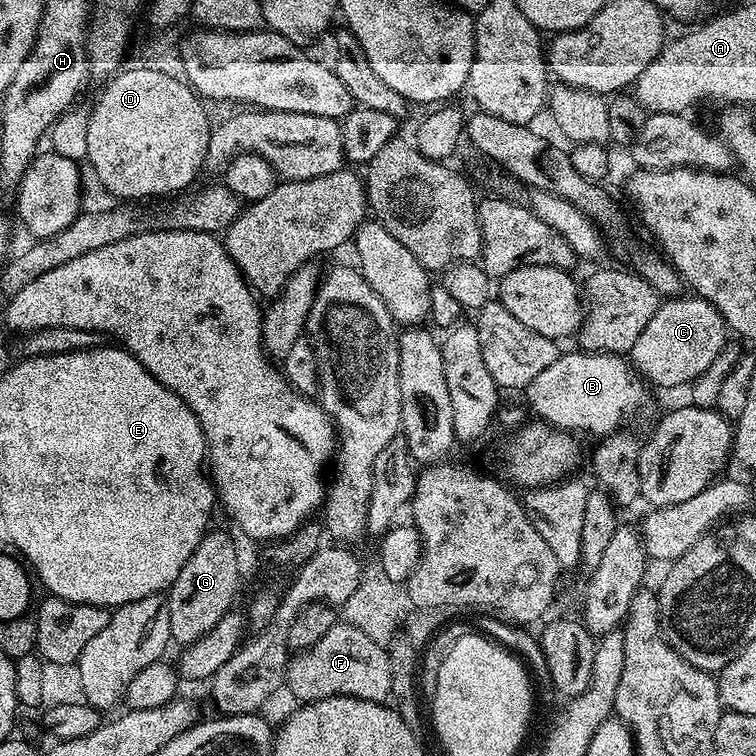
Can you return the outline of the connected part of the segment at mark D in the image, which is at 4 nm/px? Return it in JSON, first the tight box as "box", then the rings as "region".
{"box":[87,66,214,202],"region":[[[143,66],[127,68],[117,72],[101,87],[105,88],[101,90],[96,105],[88,112],[87,163],[94,174],[98,174],[102,186],[106,186],[111,196],[124,202],[137,202],[147,196],[171,197],[183,193],[180,191],[199,174],[200,167],[203,169],[208,159],[214,124],[208,121],[205,101],[183,79],[172,78]]]}

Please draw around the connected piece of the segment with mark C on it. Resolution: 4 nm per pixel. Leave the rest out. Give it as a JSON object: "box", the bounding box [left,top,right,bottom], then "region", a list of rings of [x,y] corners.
{"box":[630,294,730,388],"region":[[[695,294],[686,296],[665,299],[660,309],[654,314],[654,318],[646,322],[646,330],[642,330],[638,342],[634,342],[630,363],[649,385],[661,384],[664,388],[676,388],[679,384],[691,385],[692,381],[698,379],[703,372],[710,370],[710,364],[714,362],[714,358],[718,358],[720,351],[729,343],[730,329],[724,323],[722,314],[718,314],[716,307],[709,300],[701,300]]]}

